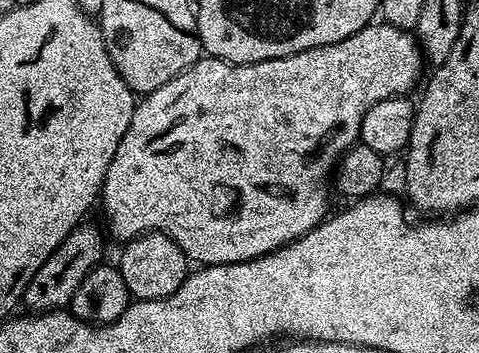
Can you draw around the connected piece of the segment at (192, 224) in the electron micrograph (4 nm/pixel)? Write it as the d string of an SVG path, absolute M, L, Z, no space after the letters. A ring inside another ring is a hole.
M372 21L353 33L353 37L345 37L345 41L321 45L317 49L305 49L289 57L260 63L226 63L223 59L200 57L190 69L182 71L177 77L161 85L161 89L138 100L133 121L129 121L129 129L125 129L125 137L121 137L121 145L117 145L117 153L113 153L113 161L109 161L109 169L105 173L101 207L103 203L103 215L107 218L106 230L109 235L111 230L112 237L123 239L122 241L130 241L149 231L160 231L187 254L192 264L209 267L256 259L300 239L327 218L329 180L339 160L360 142L359 130L365 113L369 113L369 109L373 109L377 101L385 101L394 95L407 95L410 87L418 81L423 67L425 68L425 56L418 38L410 30L395 27L386 21Z

